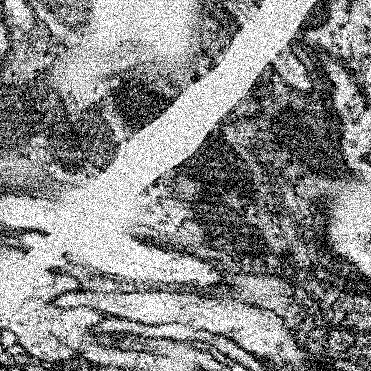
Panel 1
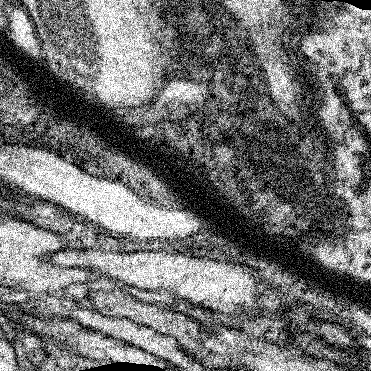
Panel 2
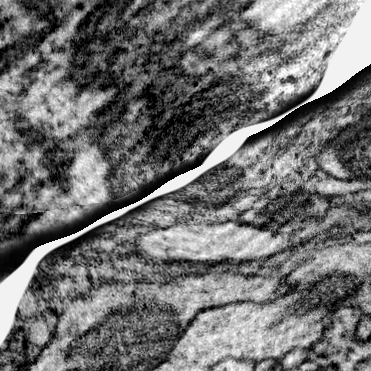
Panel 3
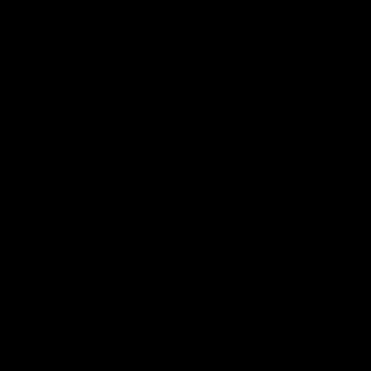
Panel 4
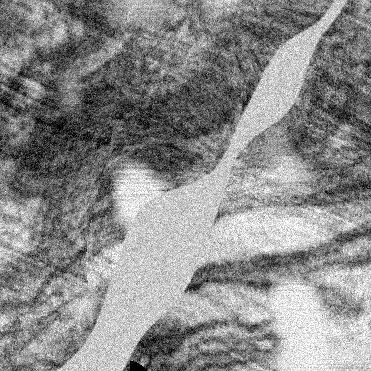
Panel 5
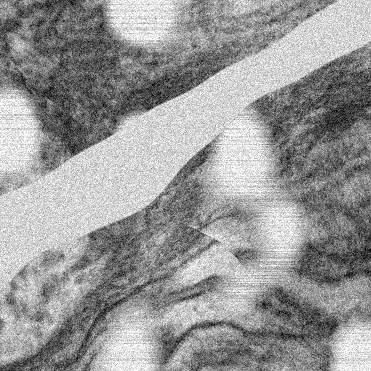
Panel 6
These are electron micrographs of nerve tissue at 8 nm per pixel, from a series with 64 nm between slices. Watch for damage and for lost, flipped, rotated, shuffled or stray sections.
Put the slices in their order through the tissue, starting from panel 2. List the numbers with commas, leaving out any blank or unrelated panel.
2, 1, 5, 6, 3

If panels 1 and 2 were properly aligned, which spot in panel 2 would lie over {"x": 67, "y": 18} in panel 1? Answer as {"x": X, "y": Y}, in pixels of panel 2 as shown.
{"x": 64, "y": 44}

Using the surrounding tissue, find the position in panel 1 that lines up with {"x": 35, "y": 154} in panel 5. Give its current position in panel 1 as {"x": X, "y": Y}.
{"x": 326, "y": 159}

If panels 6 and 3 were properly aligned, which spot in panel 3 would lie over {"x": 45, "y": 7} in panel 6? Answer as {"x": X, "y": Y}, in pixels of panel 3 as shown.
{"x": 62, "y": 52}

